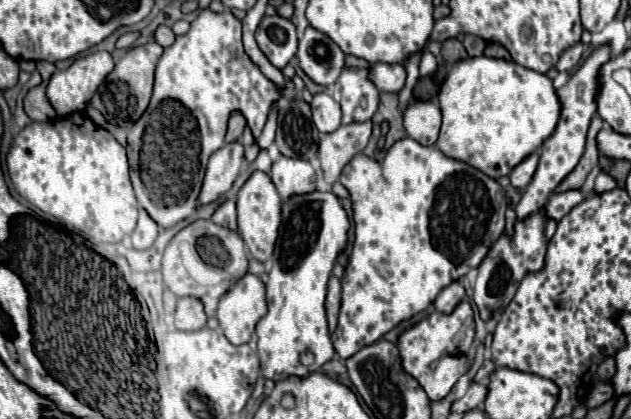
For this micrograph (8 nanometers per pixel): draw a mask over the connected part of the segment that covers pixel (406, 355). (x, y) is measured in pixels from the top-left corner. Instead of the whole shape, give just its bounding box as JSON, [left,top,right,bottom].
[396,300,476,402]

